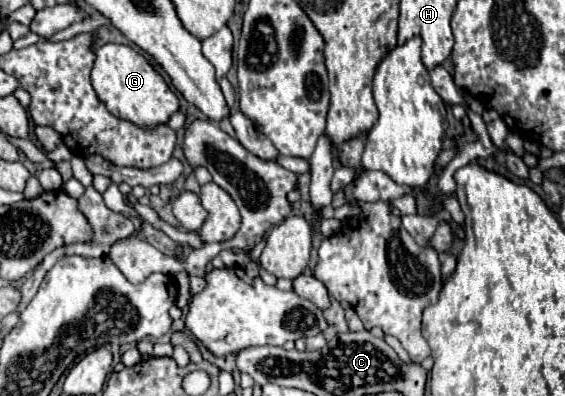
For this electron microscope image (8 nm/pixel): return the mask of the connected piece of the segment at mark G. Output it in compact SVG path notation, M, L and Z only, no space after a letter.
M105 44L97 48L97 60L91 70L91 84L99 100L113 116L129 120L141 128L155 128L159 124L167 124L169 116L179 110L179 98L175 96L175 92L171 92L163 76L149 64L145 56L141 56L129 46Z

